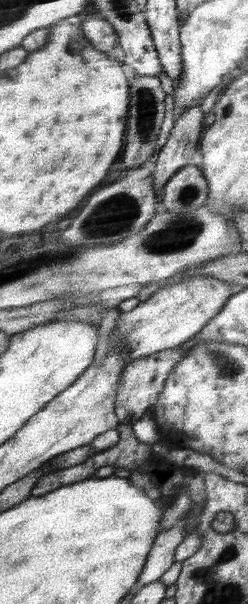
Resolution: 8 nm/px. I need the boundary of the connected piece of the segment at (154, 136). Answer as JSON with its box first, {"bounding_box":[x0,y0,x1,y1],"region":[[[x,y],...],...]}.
{"bounding_box":[124,71,168,171],"region":[[[130,71],[132,91],[132,122],[128,128],[128,146],[124,163],[131,171],[142,168],[158,156],[158,138],[162,132],[162,124],[166,118],[166,98],[168,92],[162,88],[162,80],[158,76],[140,76],[135,71]]]}

